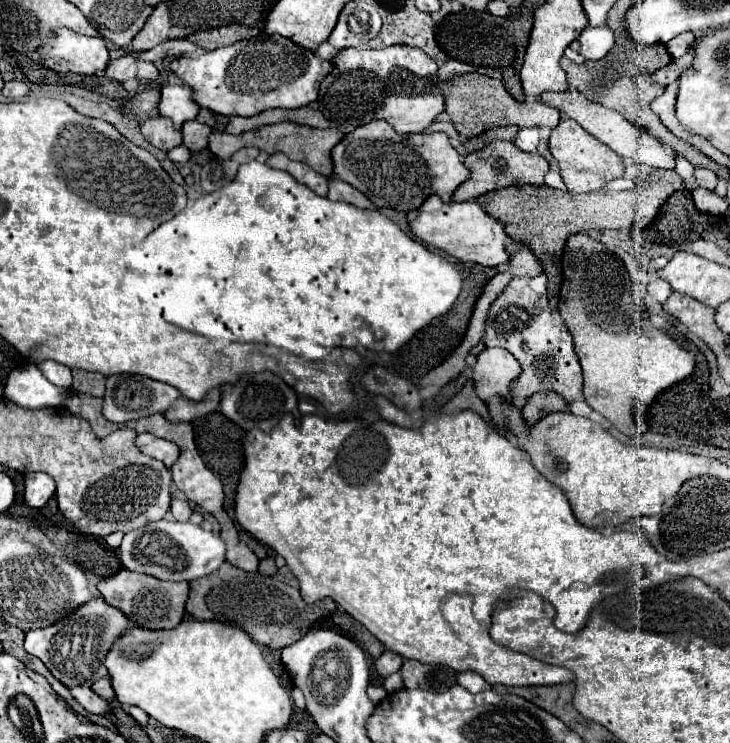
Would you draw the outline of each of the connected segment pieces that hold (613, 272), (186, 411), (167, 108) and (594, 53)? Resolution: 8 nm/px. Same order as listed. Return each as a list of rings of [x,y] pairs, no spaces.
[[[587,234],[569,236],[561,256],[561,268],[563,284],[559,296],[559,314],[573,336],[573,346],[583,368],[585,400],[593,410],[603,414],[619,432],[633,436],[637,432],[633,418],[635,406],[641,402],[651,404],[661,390],[687,378],[695,368],[695,358],[675,340],[671,340],[663,330],[653,328],[651,322],[639,314],[631,298],[631,278],[625,264],[601,242],[589,238]]]
[[[219,388],[207,392],[207,396],[199,402],[193,402],[193,400],[179,396],[175,400],[175,406],[171,406],[171,410],[165,412],[165,418],[171,420],[171,422],[191,422],[195,418],[201,418],[201,416],[215,412],[219,408],[219,400],[221,400]]]
[[[163,86],[159,114],[173,120],[173,126],[179,130],[183,122],[195,120],[199,104],[193,102],[193,90],[187,86]]]
[[[587,26],[579,36],[579,44],[581,44],[579,54],[585,60],[601,60],[613,48],[615,34],[607,26],[597,26],[597,28]]]

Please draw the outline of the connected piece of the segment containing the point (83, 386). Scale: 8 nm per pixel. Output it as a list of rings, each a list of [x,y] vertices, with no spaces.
[[[73,370],[73,390],[87,392],[93,396],[103,396],[105,392],[105,376],[99,372],[83,372]]]

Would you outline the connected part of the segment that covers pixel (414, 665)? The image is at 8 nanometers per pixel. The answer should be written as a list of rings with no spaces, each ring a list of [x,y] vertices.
[[[405,660],[399,670],[405,688],[421,688],[431,692],[445,692],[455,686],[455,670],[447,666],[421,664],[417,660]]]

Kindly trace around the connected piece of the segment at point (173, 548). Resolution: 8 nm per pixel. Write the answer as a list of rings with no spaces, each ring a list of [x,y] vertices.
[[[163,518],[127,532],[119,546],[119,560],[123,568],[155,576],[159,580],[191,582],[215,572],[225,562],[225,544],[217,534],[207,532],[201,526]]]

